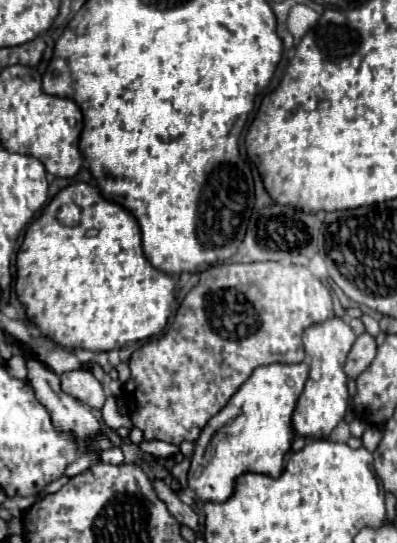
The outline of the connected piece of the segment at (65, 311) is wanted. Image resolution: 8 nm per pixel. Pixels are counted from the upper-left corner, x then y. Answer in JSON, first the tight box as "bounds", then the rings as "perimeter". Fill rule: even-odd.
{"bounds":[16,182,176,352],"perimeter":[[[74,182],[70,184],[68,188],[60,190],[54,200],[44,208],[42,216],[32,222],[26,230],[26,236],[24,236],[24,242],[22,242],[22,248],[16,256],[16,268],[18,268],[18,276],[16,276],[16,292],[18,292],[18,298],[20,302],[24,304],[26,308],[26,314],[30,320],[34,320],[36,328],[42,332],[42,334],[48,334],[56,344],[60,346],[72,346],[72,348],[84,348],[84,350],[90,350],[90,352],[108,352],[108,350],[118,350],[122,346],[126,346],[128,342],[138,342],[138,340],[146,340],[150,336],[156,336],[164,330],[170,314],[172,314],[172,304],[176,300],[176,278],[154,268],[144,252],[142,252],[142,232],[140,232],[140,226],[136,222],[136,218],[124,210],[122,206],[116,206],[112,202],[108,202],[98,188],[86,184],[86,182]]]}

